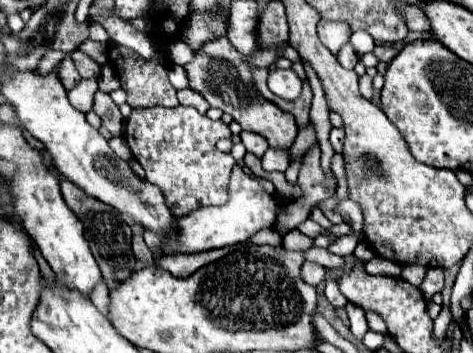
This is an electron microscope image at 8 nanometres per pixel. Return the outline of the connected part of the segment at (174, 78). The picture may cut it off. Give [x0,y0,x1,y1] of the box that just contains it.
[169,66,189,90]

